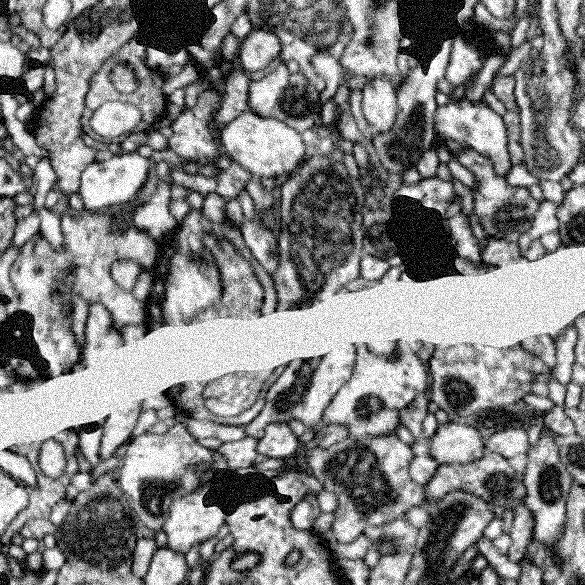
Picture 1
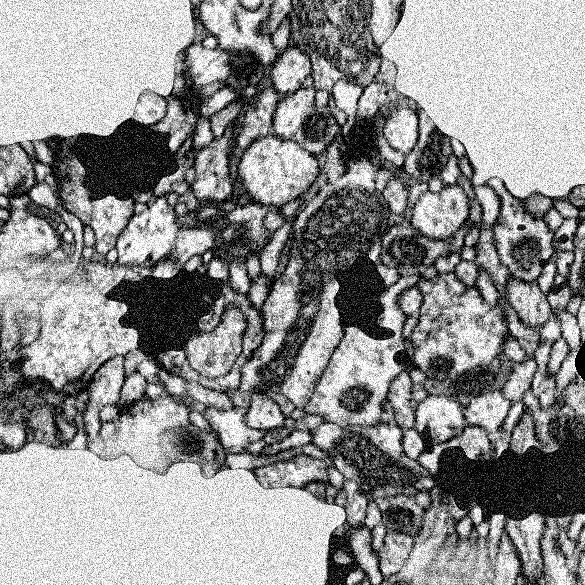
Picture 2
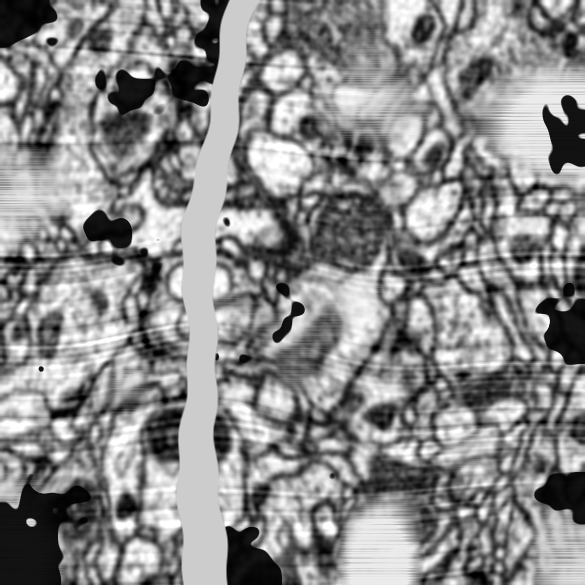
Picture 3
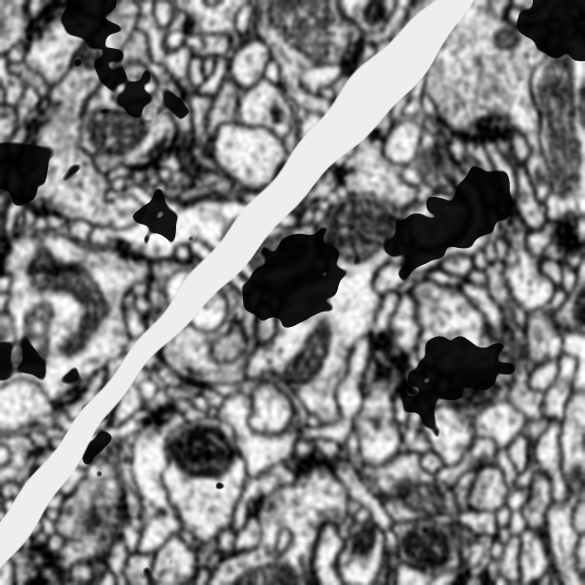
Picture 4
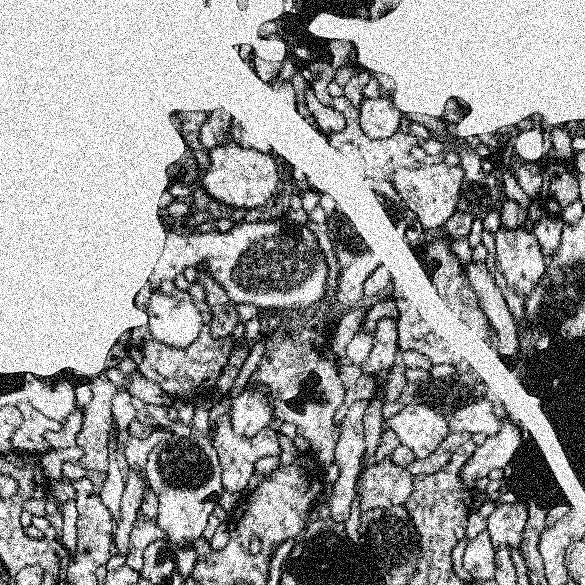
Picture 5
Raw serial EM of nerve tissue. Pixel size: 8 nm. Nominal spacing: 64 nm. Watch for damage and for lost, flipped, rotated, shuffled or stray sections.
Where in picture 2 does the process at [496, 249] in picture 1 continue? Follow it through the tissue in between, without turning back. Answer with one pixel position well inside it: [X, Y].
[534, 308]

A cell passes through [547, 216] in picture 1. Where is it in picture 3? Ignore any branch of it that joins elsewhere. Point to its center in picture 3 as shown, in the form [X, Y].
[569, 209]

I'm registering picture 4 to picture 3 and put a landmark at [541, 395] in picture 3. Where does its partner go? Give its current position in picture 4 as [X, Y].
[539, 403]

